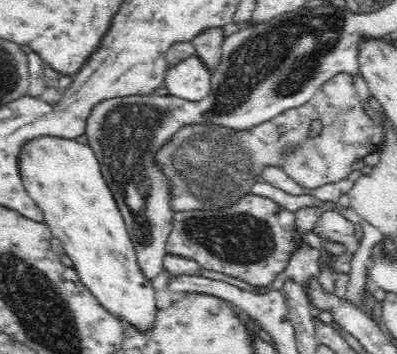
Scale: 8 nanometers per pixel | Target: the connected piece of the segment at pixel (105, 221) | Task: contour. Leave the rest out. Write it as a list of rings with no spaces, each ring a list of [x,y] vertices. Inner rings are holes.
[[[42,135],[33,138],[20,149],[18,171],[26,192],[40,208],[46,226],[55,238],[63,242],[65,253],[75,263],[81,281],[91,289],[93,295],[97,295],[103,308],[118,319],[125,319],[127,323],[139,327],[141,331],[150,330],[157,310],[161,308],[156,299],[156,290],[140,269],[124,217],[105,177],[101,177],[101,169],[97,169],[97,157],[93,157],[93,153],[93,149],[89,149],[87,144],[76,140]]]

